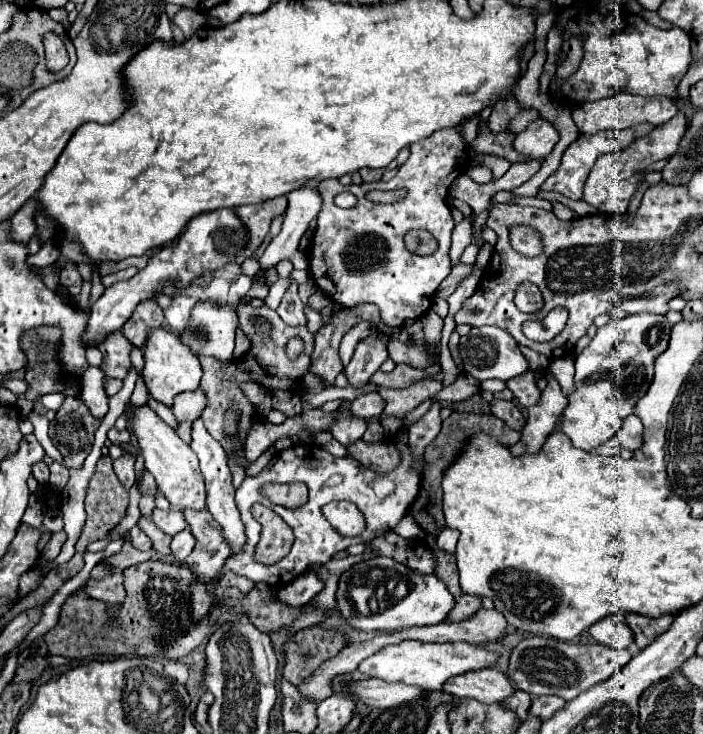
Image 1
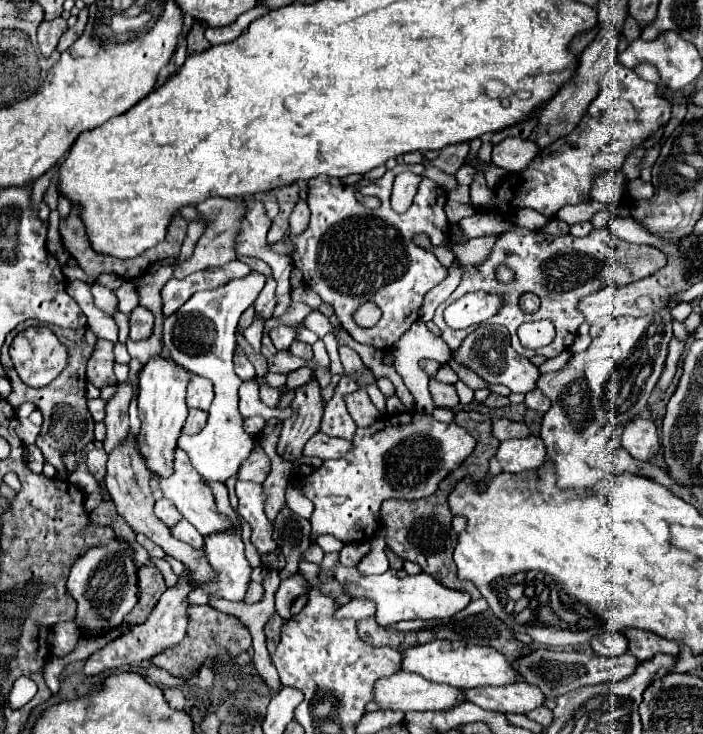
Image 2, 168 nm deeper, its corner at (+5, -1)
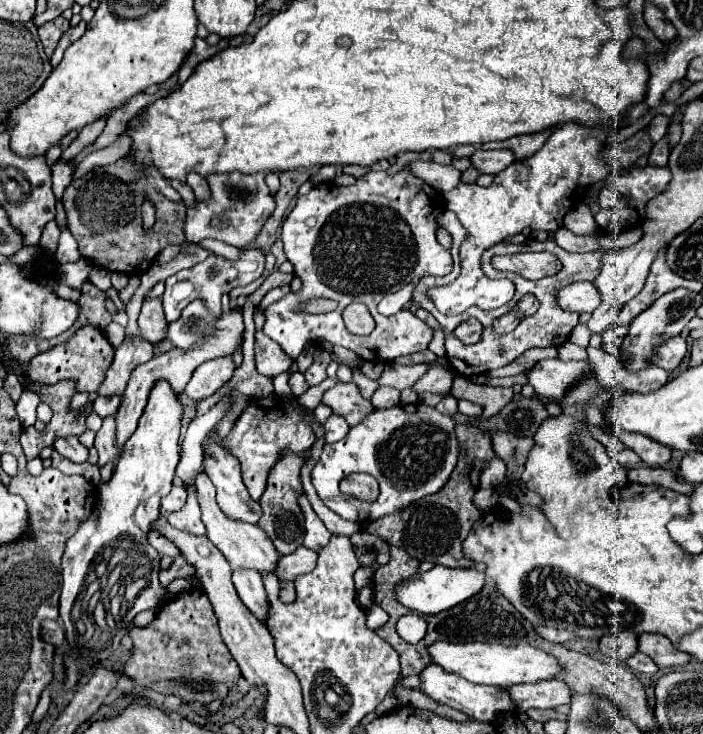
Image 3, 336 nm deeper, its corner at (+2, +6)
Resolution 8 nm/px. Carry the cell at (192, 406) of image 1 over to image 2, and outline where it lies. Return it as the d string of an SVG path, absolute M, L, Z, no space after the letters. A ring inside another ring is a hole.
M193 376L187 388L187 408L199 408L203 412L209 410L213 400L213 384L201 376Z

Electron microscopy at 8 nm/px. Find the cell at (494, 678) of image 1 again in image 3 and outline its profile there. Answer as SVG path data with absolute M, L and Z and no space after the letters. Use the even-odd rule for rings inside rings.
M550 679L540 683L524 683L506 689L512 701L522 709L528 711L532 707L538 709L554 709L558 705L568 705L572 699L572 691L562 679Z

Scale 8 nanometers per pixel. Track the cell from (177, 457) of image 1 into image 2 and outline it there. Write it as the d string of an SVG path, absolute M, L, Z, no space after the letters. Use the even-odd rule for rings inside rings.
M177 448L175 452L175 460L173 460L173 476L167 476L165 480L157 480L157 476L151 474L151 478L161 486L163 496L169 498L177 510L183 514L183 518L187 522L191 522L203 536L211 534L211 532L219 532L231 526L231 520L227 516L223 516L213 500L213 494L209 490L209 486L205 482L201 482L201 476L197 476L197 470L191 466L189 456L185 452L181 452L181 448Z

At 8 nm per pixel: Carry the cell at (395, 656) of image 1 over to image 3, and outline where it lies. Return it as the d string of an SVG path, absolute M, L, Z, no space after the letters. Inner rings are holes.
M438 641L430 647L430 657L436 665L444 667L446 671L458 673L464 679L472 683L482 685L496 685L496 687L508 687L508 685L520 685L520 683L538 683L546 679L558 679L564 671L564 667L552 657L550 653L536 649L528 643L518 643L504 647L500 643L448 643Z

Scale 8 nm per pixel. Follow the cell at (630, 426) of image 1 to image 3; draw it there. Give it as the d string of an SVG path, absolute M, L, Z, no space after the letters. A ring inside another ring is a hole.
M622 433L620 439L624 441L626 447L636 451L640 455L640 459L644 461L644 465L648 465L648 467L664 467L672 457L672 451L668 447L658 445L656 441L644 437L644 435Z

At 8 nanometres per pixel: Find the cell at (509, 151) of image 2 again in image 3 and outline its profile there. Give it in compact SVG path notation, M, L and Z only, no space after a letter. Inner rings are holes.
M476 149L472 155L470 155L470 163L472 167L476 167L482 175L496 175L500 173L504 167L508 167L512 163L512 151L508 149L502 149L502 151L482 151L482 149Z

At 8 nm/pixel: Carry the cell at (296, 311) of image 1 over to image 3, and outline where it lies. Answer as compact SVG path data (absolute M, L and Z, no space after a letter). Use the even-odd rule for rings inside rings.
M226 173L206 177L206 181L210 183L210 199L196 199L196 205L186 209L186 241L200 243L202 239L218 239L234 247L248 247L274 209L274 197L264 183L264 173L252 173L248 177L244 173Z

